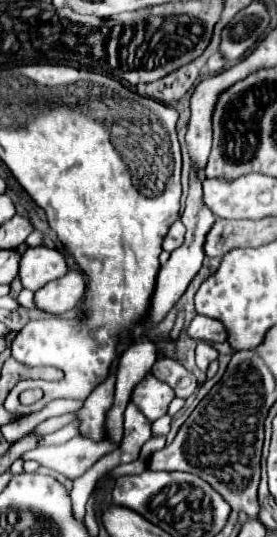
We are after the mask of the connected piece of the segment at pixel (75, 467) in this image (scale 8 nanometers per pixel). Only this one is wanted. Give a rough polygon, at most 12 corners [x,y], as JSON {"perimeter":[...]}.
{"perimeter":[[77,435],[63,445],[27,451],[69,479],[83,475],[99,457],[115,451],[109,439],[91,443]]}

